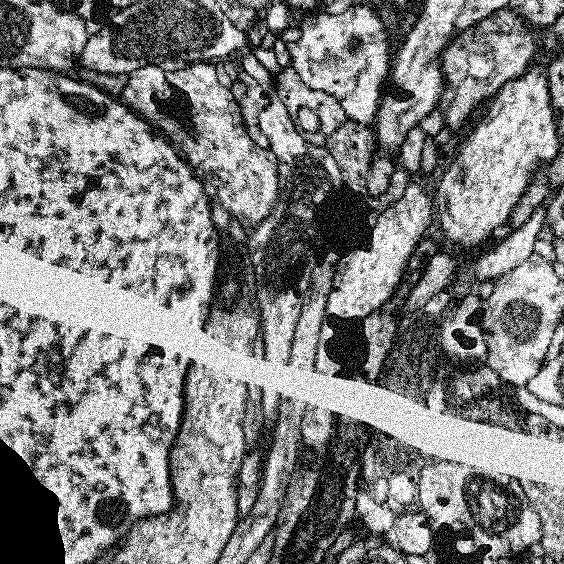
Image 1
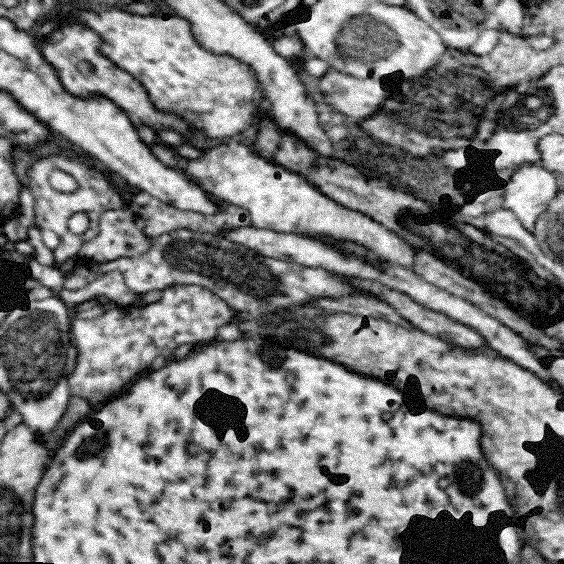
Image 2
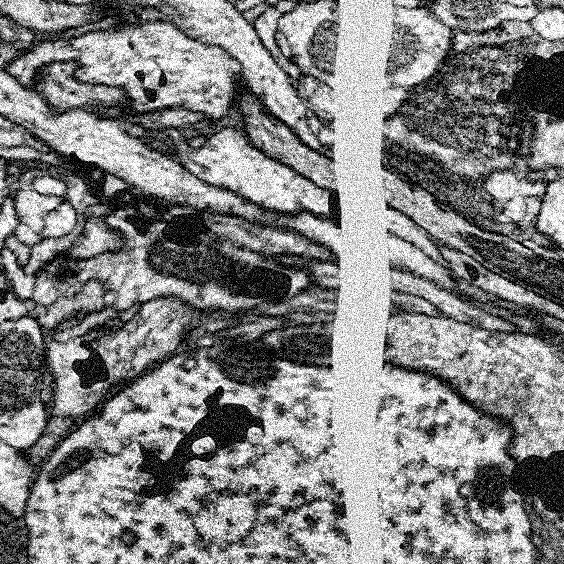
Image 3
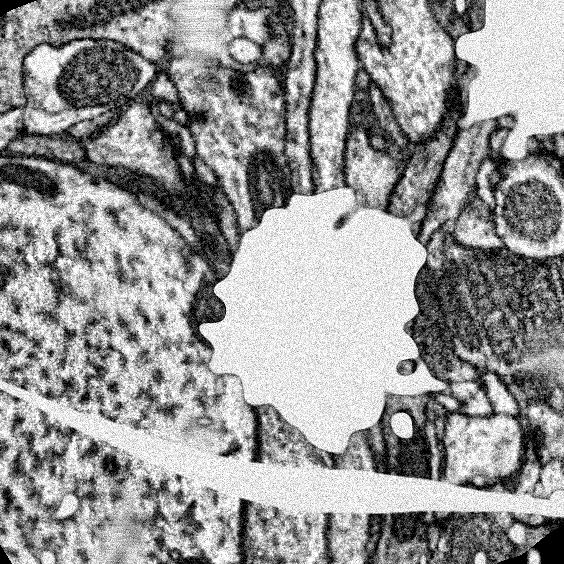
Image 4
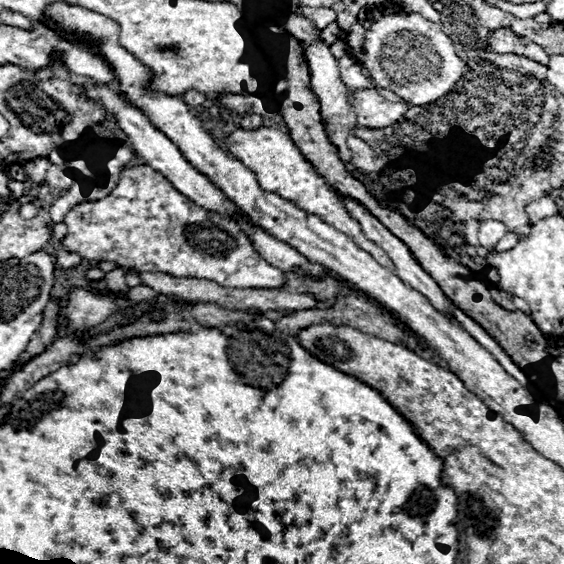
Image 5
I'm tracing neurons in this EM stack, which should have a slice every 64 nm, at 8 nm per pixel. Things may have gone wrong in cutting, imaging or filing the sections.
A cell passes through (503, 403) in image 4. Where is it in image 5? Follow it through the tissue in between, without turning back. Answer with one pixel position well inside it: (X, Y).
(546, 207)

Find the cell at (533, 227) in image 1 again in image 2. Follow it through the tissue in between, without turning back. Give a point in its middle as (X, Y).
(288, 48)

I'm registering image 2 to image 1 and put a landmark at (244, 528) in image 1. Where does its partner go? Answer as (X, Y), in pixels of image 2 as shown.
(505, 349)

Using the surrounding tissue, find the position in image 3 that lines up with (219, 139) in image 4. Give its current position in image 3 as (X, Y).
(121, 283)

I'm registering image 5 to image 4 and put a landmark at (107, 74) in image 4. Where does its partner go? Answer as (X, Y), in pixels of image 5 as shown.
(12, 286)

